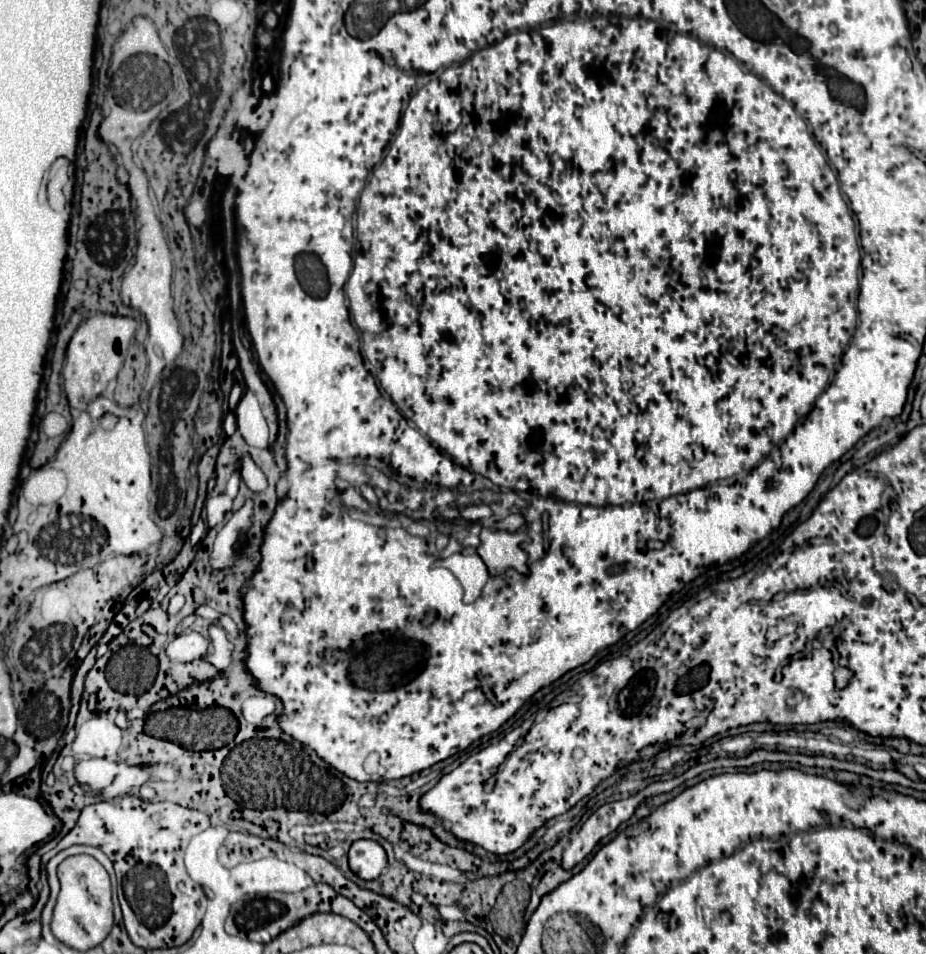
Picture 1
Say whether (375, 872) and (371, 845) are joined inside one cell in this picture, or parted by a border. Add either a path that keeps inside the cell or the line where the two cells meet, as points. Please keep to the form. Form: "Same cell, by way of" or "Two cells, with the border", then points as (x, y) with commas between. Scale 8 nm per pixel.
Same cell, by way of (375, 859)

